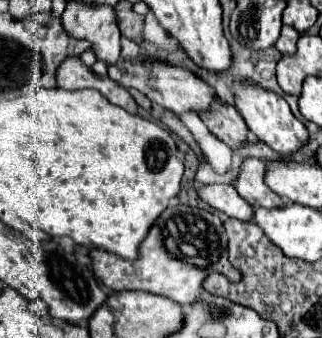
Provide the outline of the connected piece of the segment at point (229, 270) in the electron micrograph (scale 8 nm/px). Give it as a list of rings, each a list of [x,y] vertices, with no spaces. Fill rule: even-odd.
[[[189,205],[167,207],[151,225],[147,237],[139,245],[139,255],[133,261],[125,261],[103,249],[89,251],[95,277],[105,287],[113,291],[149,291],[169,297],[183,307],[197,301],[201,283],[209,273],[217,271],[231,281],[241,281],[241,271],[229,263],[227,255],[227,235],[221,219],[209,211]]]

